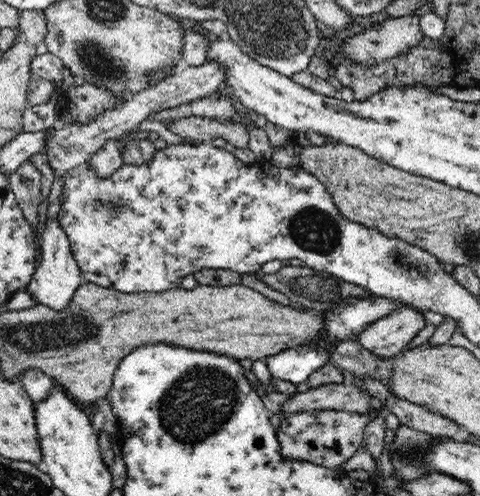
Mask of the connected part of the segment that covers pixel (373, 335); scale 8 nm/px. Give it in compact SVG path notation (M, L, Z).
M402 307L399 311L393 312L387 317L378 319L376 322L369 324L358 336L358 343L362 349L366 349L372 355L387 359L402 353L402 349L408 344L422 328L424 328L424 318L422 312L410 307Z

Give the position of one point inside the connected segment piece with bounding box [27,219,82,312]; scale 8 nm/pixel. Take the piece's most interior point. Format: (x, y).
(57, 278)

